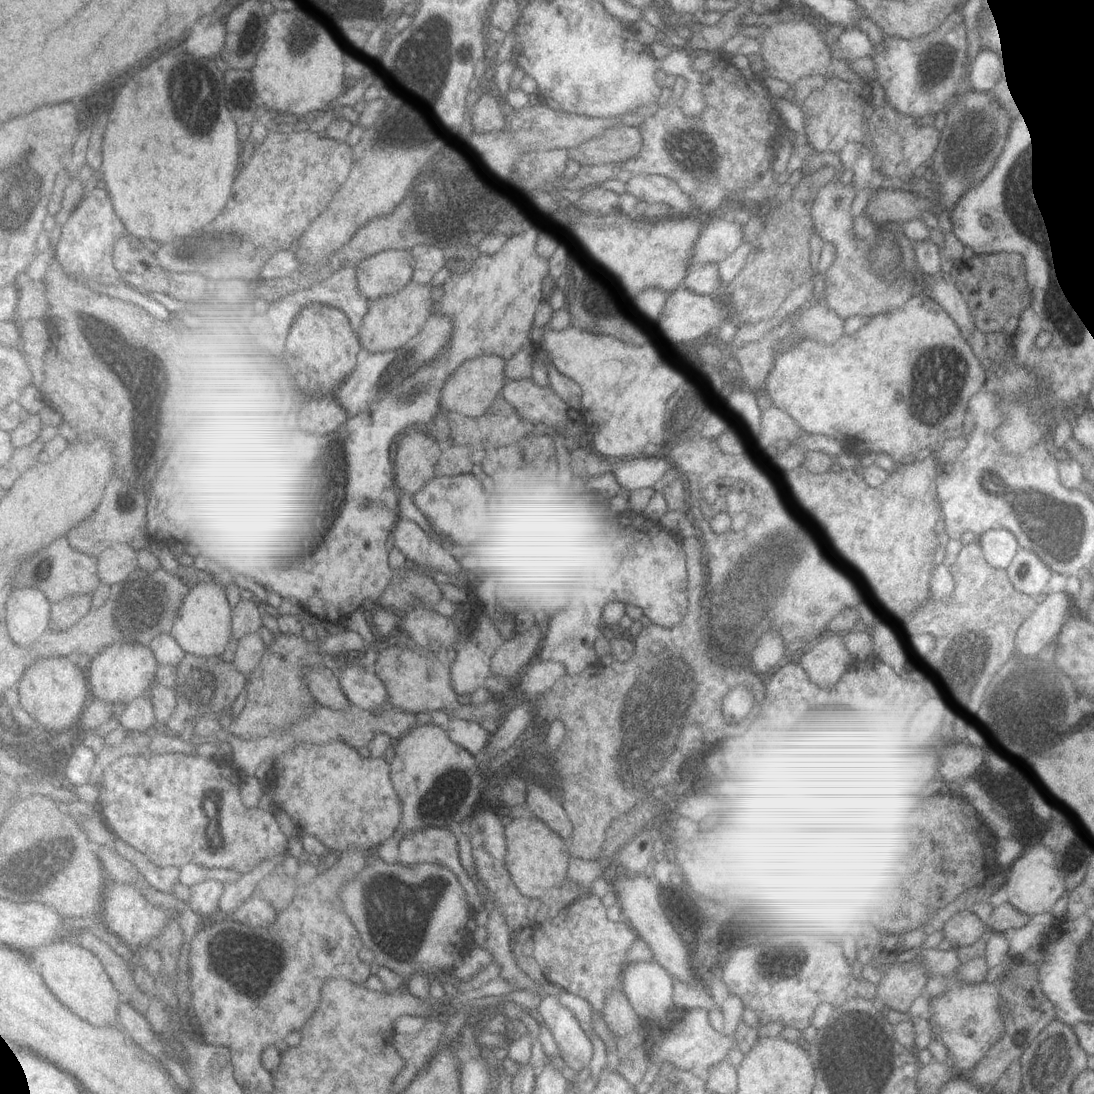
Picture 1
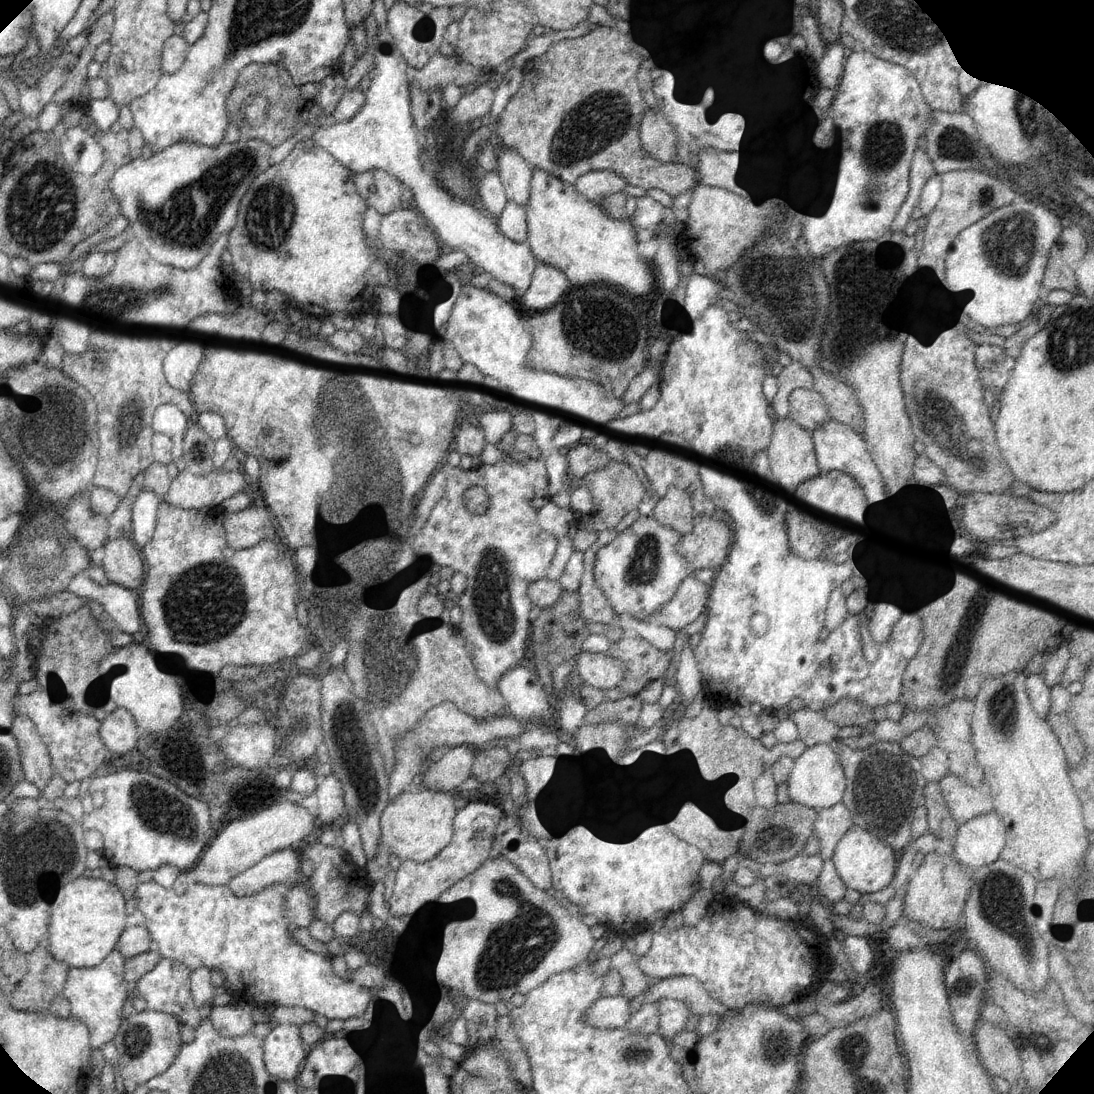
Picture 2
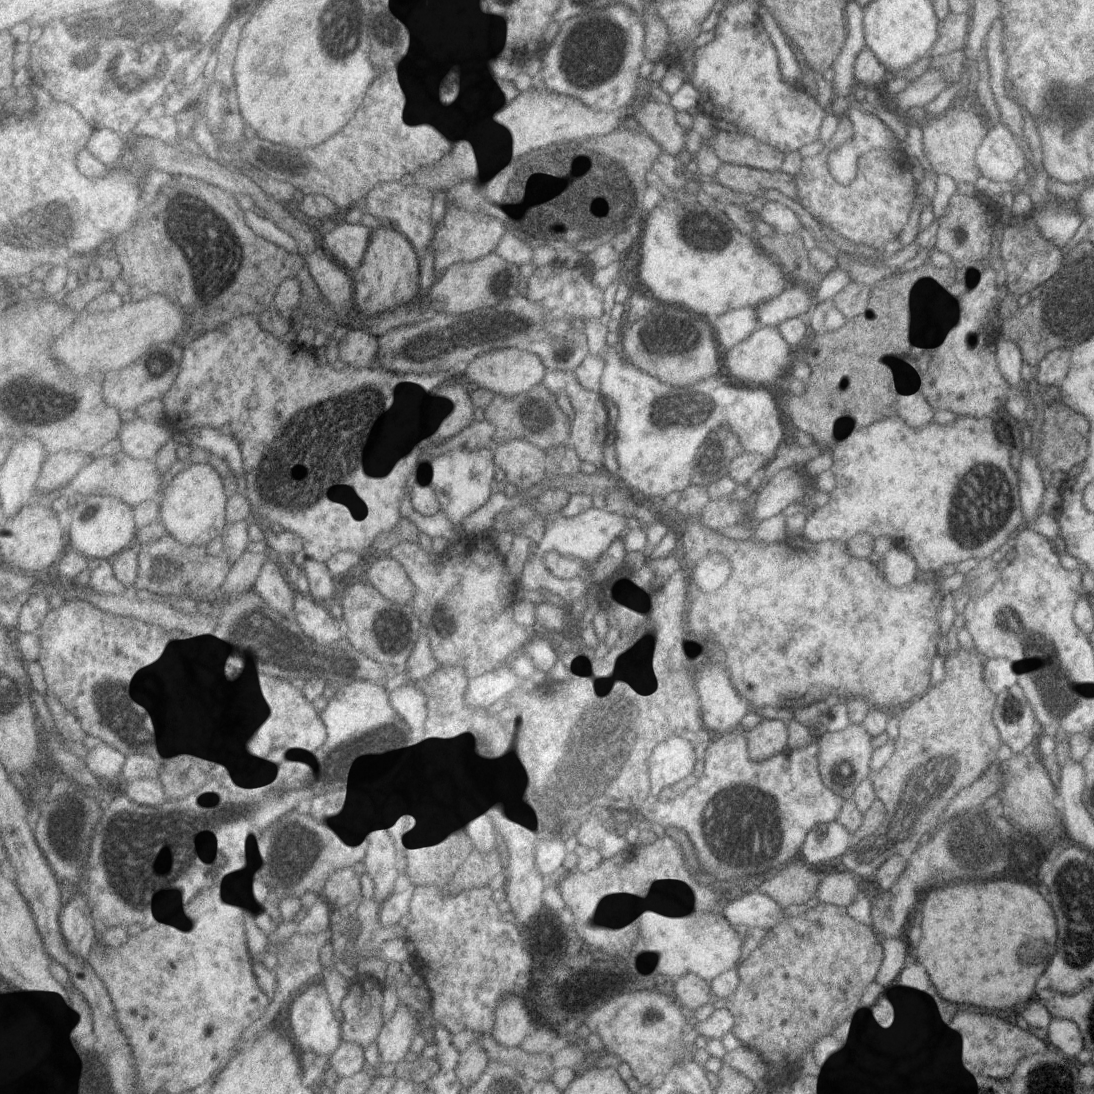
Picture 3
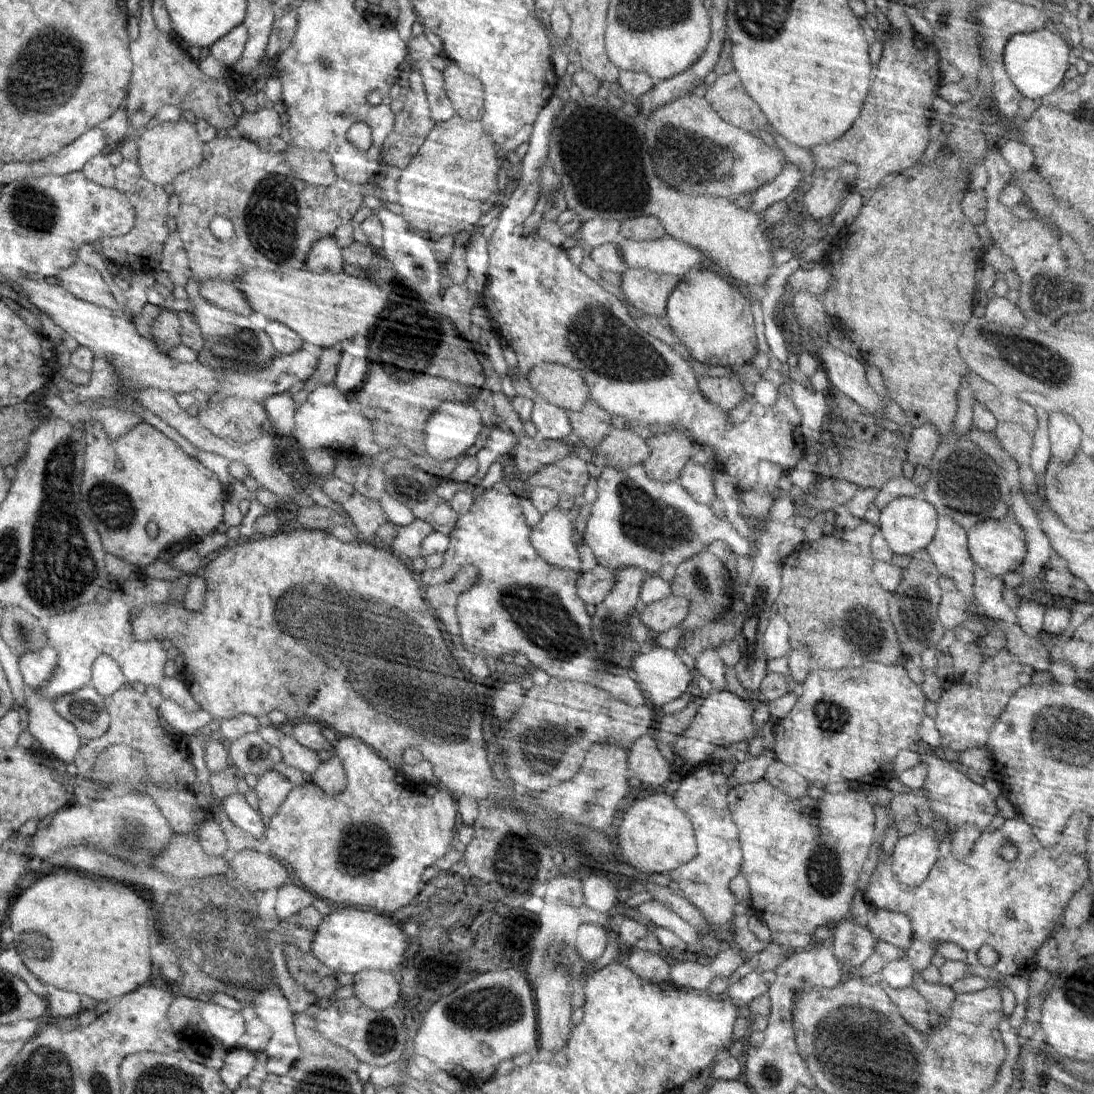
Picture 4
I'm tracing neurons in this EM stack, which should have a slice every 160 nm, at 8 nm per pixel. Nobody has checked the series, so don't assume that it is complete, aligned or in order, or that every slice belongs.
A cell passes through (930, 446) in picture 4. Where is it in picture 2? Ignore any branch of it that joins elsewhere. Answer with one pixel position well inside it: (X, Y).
(950, 724)

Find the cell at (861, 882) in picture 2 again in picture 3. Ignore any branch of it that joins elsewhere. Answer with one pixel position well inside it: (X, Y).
(100, 526)

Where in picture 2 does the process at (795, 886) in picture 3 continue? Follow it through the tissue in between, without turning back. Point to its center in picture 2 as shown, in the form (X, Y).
(123, 564)

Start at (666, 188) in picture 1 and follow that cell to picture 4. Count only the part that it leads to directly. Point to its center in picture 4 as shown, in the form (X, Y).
(327, 255)

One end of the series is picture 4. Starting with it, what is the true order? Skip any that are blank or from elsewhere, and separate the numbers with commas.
4, 2, 1, 3

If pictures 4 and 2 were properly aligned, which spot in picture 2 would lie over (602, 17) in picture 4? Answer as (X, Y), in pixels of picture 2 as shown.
(964, 227)

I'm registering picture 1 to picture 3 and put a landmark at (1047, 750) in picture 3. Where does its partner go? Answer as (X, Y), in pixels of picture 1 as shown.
(1075, 594)

